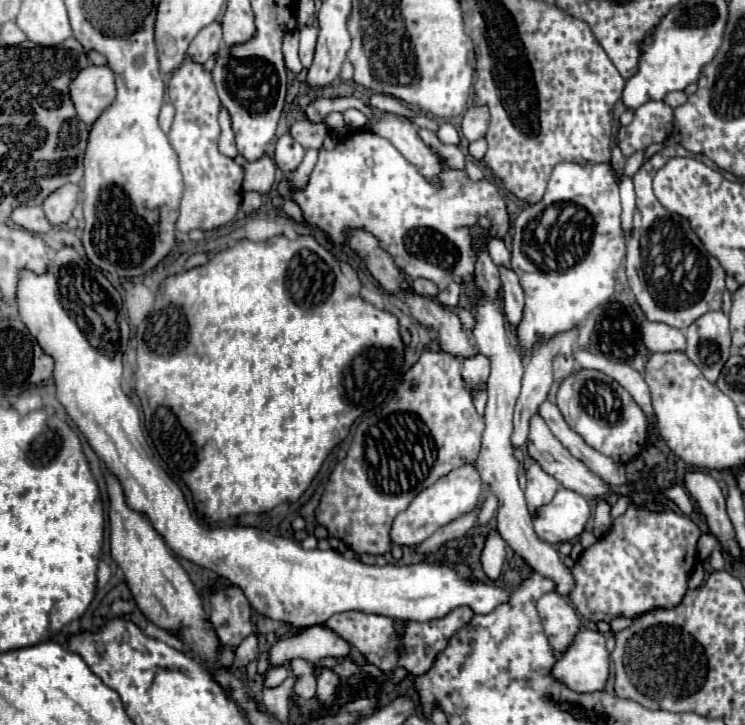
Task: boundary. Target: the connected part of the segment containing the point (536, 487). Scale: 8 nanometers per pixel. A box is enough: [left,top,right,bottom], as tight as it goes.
[526,462,560,514]

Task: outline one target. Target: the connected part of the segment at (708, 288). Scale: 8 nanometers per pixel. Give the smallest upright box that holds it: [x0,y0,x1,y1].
[626,144,726,330]

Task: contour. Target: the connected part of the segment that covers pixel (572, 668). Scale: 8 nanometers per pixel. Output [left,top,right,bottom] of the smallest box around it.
[552,630,610,692]

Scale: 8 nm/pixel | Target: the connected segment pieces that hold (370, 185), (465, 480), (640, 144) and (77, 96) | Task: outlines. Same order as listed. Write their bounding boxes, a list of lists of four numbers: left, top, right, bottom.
[[278,130,510,290],[390,464,484,546],[618,102,672,158],[70,64,116,126]]

